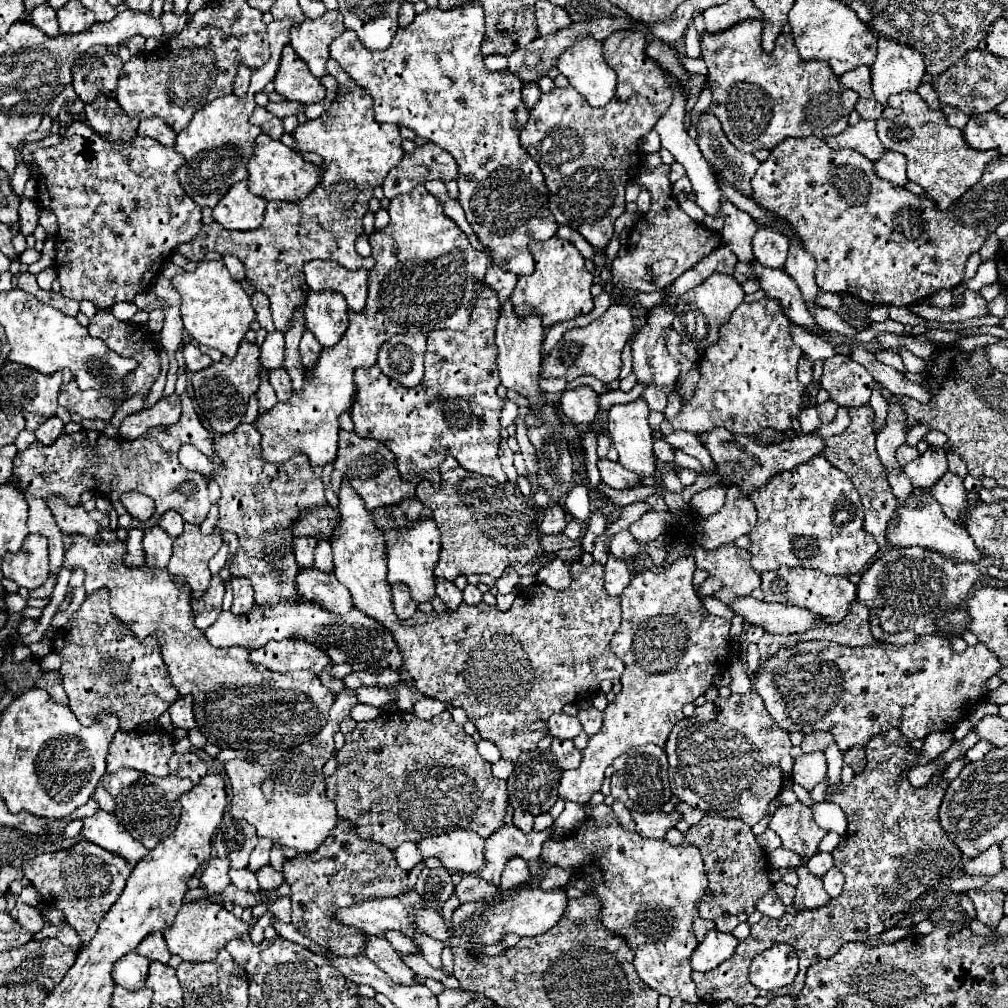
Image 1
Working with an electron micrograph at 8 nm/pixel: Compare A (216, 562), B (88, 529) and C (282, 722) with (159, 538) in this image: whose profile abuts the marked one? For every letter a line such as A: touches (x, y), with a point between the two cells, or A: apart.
A: apart
B: apart
C: touches (154, 569)

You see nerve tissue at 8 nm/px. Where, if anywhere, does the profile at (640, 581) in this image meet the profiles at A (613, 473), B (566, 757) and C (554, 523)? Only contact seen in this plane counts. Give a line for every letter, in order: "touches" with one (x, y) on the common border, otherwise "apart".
A: apart
B: touches (578, 766)
C: apart

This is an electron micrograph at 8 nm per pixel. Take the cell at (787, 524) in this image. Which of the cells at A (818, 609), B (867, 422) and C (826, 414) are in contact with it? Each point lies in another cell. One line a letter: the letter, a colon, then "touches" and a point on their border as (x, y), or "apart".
A: touches (805, 568)
B: touches (859, 498)
C: apart

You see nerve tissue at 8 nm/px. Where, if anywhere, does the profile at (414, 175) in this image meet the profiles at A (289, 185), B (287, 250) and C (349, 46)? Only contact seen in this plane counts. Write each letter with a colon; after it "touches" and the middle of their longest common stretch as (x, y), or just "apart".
A: apart
B: touches (392, 168)
C: touches (449, 154)

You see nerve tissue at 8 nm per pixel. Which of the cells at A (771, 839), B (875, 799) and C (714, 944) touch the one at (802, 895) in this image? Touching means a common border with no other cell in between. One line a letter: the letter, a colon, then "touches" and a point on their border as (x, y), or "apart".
A: apart
B: touches (812, 908)
C: apart

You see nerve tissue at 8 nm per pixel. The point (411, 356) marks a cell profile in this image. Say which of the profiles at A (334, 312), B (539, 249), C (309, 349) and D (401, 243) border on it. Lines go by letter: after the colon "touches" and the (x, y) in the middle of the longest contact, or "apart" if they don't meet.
A: apart
B: apart
C: apart
D: touches (395, 337)

